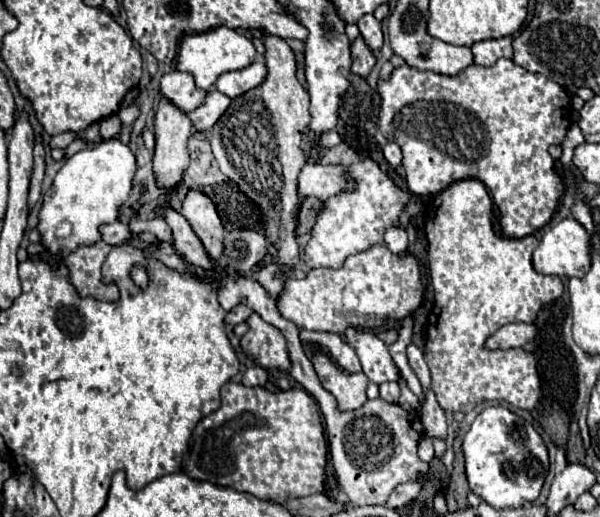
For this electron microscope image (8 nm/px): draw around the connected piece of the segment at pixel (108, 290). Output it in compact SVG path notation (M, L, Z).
M99 241L93 245L79 245L63 259L69 267L71 283L75 285L81 297L95 297L101 301L115 301L119 297L115 285L101 283L101 265L109 251L111 247Z

